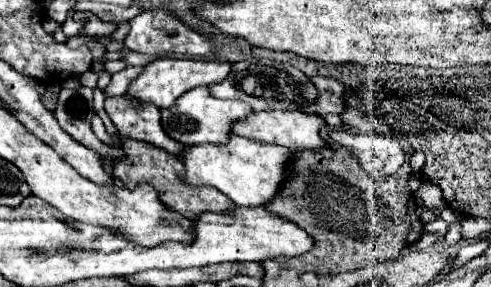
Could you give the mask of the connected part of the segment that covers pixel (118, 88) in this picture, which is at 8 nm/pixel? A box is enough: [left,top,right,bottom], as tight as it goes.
[104,67,142,97]

